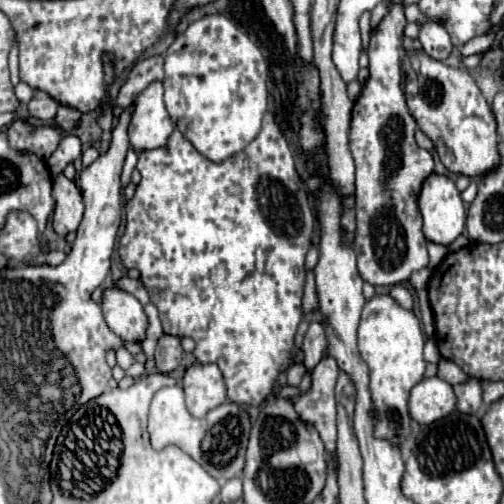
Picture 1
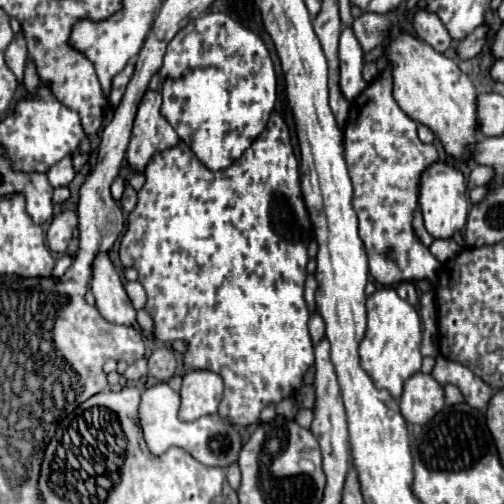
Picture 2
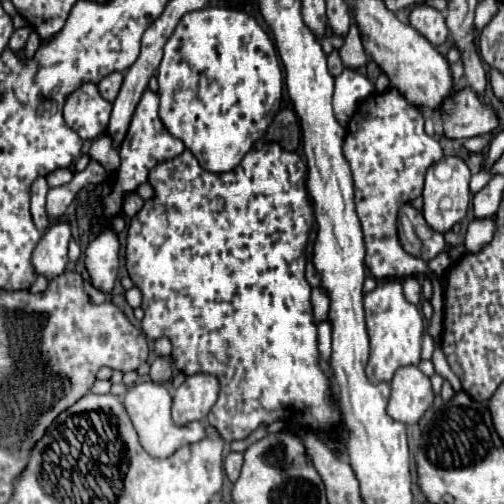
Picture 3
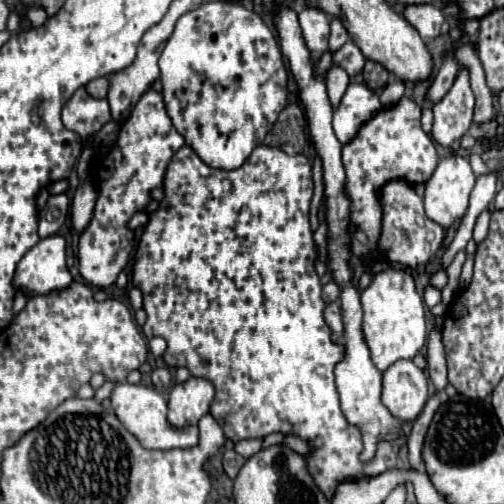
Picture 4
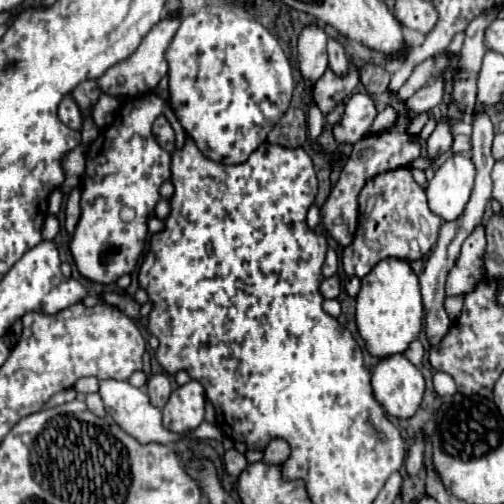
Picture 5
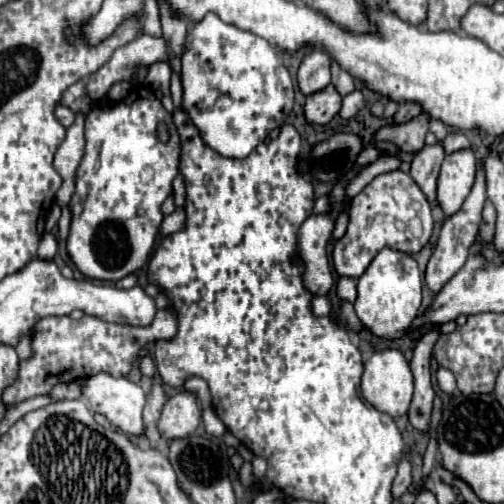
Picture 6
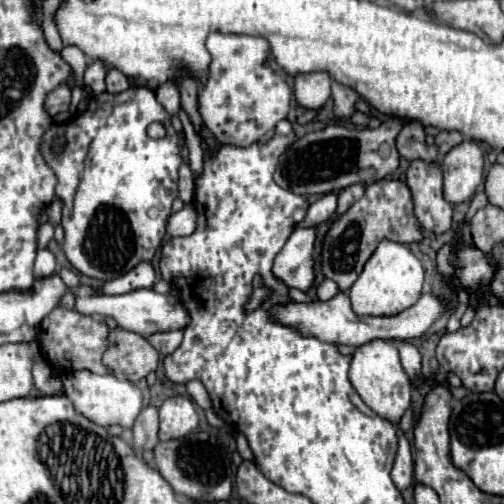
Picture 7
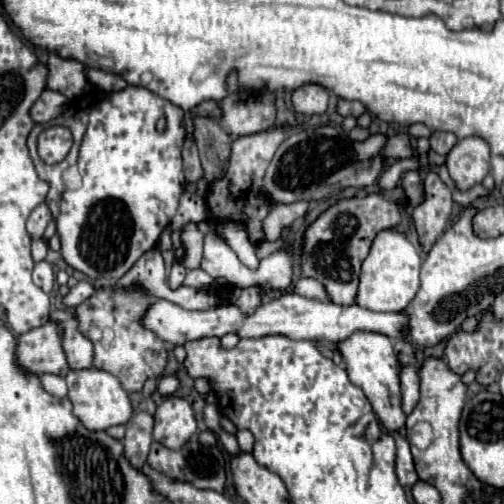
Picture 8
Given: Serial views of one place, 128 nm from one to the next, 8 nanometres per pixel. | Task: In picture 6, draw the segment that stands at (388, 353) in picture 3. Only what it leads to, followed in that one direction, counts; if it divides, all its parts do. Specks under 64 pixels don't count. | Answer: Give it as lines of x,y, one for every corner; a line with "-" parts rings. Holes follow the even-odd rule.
384,248
370,262
366,272
358,278
356,284
358,298
354,302
354,310
362,324
380,338
400,338
410,330
412,320
420,312
422,302
422,276
416,260
392,248

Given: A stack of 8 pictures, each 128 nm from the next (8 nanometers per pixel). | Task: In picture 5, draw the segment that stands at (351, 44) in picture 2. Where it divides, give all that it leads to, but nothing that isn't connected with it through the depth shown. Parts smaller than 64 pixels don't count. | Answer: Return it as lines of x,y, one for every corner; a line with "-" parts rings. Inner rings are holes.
354,94
346,102
346,112
342,122
334,126
336,140
350,144
358,142
368,132
374,118
376,118
376,108
372,98
368,94

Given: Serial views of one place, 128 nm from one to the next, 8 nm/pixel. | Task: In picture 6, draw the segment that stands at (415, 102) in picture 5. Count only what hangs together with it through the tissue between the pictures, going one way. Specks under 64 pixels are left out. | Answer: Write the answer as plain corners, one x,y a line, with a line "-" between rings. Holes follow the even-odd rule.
410,102
410,104
398,104
398,110
396,110
396,114
394,114
392,124
398,126
398,124
404,124
404,122
410,122
410,120
416,118
420,112
422,112
422,108
420,108
418,104
414,104
414,102

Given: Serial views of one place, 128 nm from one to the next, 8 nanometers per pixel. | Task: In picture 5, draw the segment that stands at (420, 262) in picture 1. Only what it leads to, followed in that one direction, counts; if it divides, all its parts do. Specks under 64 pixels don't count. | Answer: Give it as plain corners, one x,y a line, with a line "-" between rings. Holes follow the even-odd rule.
402,116
402,118
398,118
398,126
394,130
388,130
380,136
362,138
354,144
352,154
348,156
336,186
332,188
332,192
328,194
328,198
326,198
326,202
320,210
320,230
322,230
322,234
332,236
342,246
348,246
352,242
354,230
358,226
358,194
360,194
362,186
370,178
374,178
376,174
382,174
382,172
394,170
394,168
402,168
402,166
406,166
408,162
412,162
420,156
420,148
416,144
416,138
412,138
404,132
408,122
410,122
410,118

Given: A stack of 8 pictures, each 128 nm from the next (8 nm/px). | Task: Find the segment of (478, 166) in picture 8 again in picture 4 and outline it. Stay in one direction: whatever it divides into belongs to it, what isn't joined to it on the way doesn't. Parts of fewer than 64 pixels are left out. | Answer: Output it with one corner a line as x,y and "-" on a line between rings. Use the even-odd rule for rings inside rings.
448,156
442,158
432,174
432,178
426,182
426,194
424,194
424,206
426,206
426,216
440,226
448,228
454,220
462,218
468,208
468,198
474,188
476,176
470,168
470,162
464,156

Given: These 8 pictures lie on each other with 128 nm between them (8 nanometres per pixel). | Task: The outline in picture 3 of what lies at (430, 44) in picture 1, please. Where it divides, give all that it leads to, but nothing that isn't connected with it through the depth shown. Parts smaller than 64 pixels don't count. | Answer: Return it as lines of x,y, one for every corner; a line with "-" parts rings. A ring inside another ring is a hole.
416,6
410,12
410,26
414,26
426,40
430,40
434,46
440,46
448,38
448,28
444,22
444,16
434,10
432,6

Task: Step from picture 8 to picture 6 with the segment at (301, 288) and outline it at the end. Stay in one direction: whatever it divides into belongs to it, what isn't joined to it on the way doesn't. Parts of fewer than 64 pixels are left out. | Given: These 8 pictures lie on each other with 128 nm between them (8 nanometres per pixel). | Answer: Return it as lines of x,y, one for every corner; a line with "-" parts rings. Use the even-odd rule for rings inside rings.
340,278
336,282
336,294
340,300
354,302
356,300
356,280
354,278

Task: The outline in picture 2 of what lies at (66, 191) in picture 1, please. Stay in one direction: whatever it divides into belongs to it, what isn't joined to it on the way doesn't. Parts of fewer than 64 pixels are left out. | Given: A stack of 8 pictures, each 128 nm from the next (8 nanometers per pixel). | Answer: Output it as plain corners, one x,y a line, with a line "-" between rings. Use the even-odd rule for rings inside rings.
64,210
60,216
54,216
54,220
46,232
48,248
56,254
64,254
76,226
78,226
78,216
72,210

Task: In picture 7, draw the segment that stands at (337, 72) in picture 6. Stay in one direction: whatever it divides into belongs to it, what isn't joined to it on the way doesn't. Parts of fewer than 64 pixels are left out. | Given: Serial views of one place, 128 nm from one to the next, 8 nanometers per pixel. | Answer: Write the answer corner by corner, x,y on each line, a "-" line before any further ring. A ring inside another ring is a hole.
332,82
332,100
334,100
334,114
338,118
350,118
354,114
354,106
360,100
360,96
354,90
338,82

